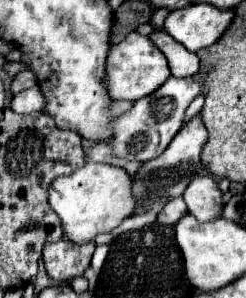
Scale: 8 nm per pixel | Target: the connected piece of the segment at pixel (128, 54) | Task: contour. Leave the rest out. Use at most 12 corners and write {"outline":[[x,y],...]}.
{"outline":[[140,33],[112,47],[106,87],[138,101],[170,77],[162,51]]}

